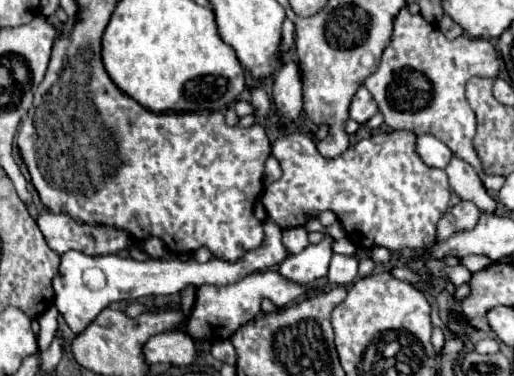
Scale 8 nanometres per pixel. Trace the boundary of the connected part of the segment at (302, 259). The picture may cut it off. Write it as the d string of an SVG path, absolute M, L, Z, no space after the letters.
M327 234L323 242L309 244L299 254L291 254L287 262L279 264L279 274L295 284L311 284L317 278L323 278L329 268L329 260L333 256L331 252L333 238Z

